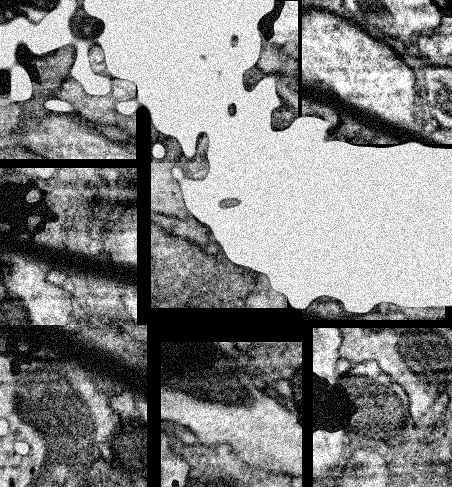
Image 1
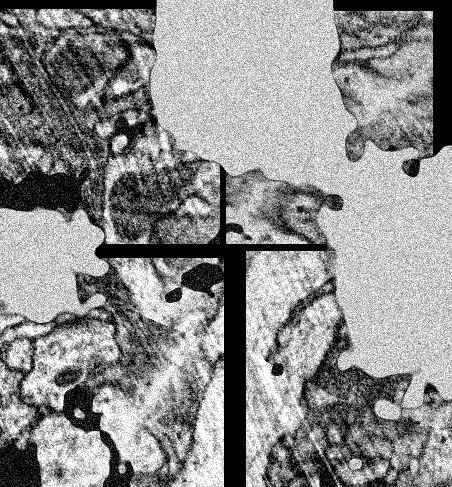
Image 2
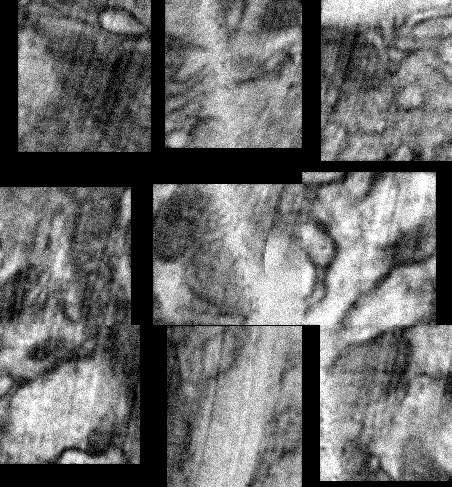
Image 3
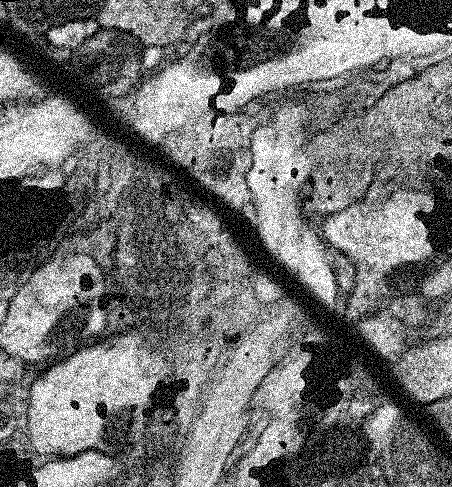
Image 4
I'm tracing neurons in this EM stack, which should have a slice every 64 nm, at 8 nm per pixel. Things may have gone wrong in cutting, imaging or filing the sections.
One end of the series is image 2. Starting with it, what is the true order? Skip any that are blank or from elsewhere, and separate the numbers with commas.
2, 3, 4, 1

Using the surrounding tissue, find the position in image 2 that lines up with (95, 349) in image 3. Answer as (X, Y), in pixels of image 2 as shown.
(124, 375)

